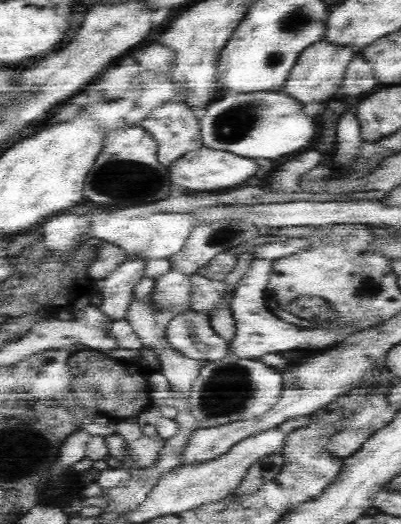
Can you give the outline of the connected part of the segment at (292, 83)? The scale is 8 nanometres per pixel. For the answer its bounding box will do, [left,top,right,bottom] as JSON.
[282,41,356,103]

